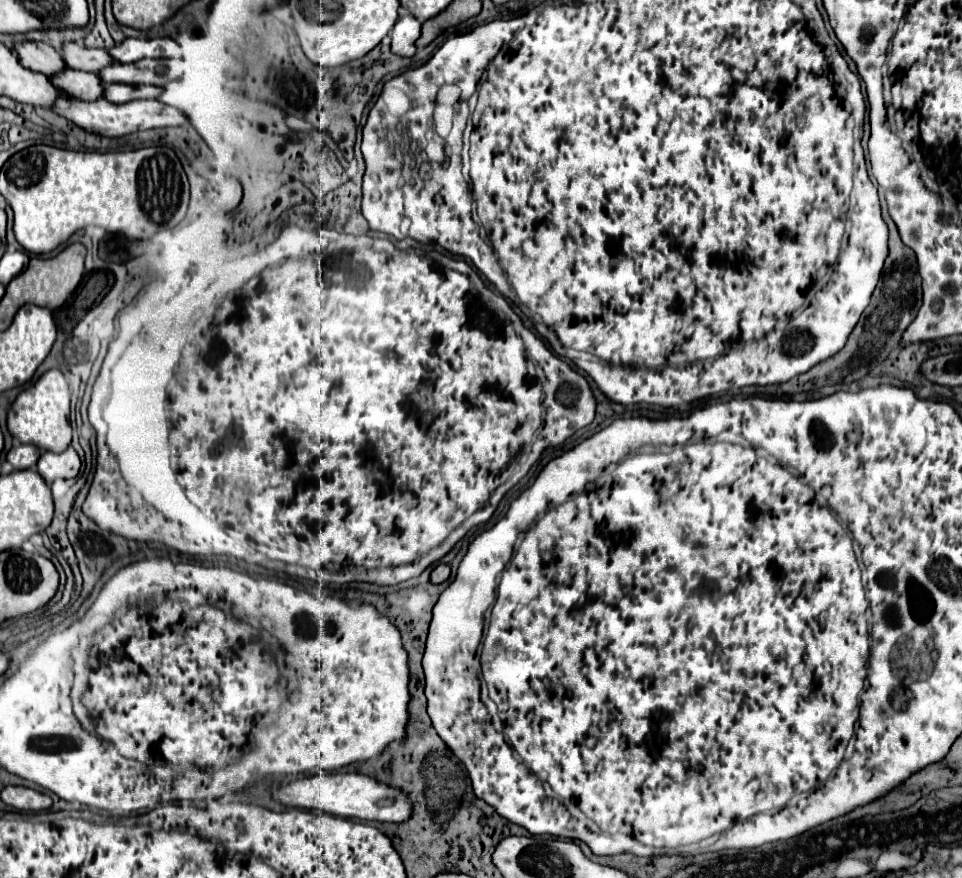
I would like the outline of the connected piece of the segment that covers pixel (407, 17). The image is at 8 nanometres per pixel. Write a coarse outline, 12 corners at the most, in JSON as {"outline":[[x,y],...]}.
{"outline":[[404,14],[392,28],[392,52],[414,56],[420,22]]}

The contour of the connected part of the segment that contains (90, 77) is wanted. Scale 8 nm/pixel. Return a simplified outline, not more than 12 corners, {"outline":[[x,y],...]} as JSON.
{"outline":[[66,68],[50,78],[76,100],[104,94],[100,76]]}

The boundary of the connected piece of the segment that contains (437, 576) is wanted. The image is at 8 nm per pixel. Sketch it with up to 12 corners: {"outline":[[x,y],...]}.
{"outline":[[438,564],[432,570],[430,580],[442,584],[450,576],[448,564]]}

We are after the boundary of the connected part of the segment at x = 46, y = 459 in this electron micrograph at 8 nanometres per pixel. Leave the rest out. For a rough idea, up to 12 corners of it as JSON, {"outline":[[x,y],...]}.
{"outline":[[72,446],[44,452],[38,474],[52,484],[56,478],[76,478],[80,458]]}

